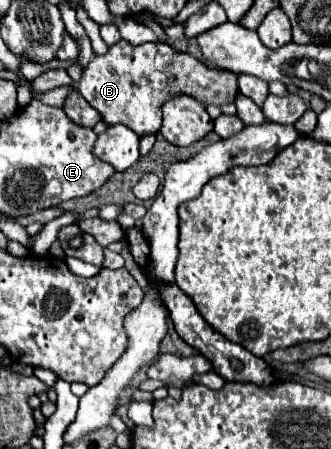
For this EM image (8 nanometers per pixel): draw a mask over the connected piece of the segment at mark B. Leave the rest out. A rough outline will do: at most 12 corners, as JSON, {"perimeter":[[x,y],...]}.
{"perimeter":[[115,43],[77,83],[103,123],[157,135],[161,107],[231,103],[233,71]]}

